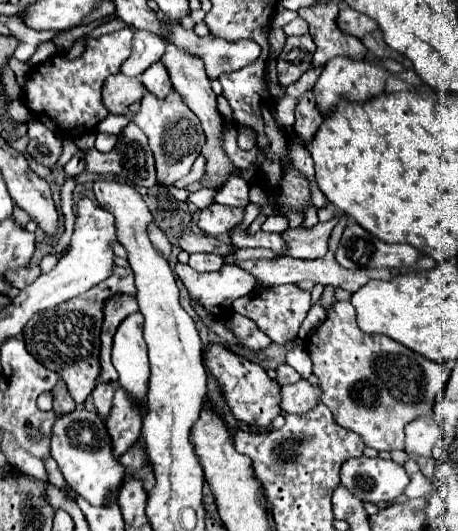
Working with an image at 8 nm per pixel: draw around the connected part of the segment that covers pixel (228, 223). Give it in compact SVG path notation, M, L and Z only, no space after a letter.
M211 204L201 210L197 226L209 236L217 236L227 232L231 226L239 224L241 220L243 220L243 210L229 210L227 206Z

